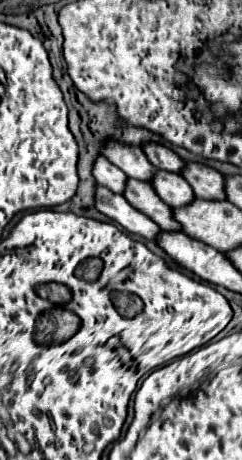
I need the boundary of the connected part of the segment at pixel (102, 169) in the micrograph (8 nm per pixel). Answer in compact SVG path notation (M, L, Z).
M105 156L95 158L95 162L93 162L93 178L95 178L97 184L107 186L109 190L113 190L117 194L123 194L125 180L127 180L127 176L117 166L113 166Z

